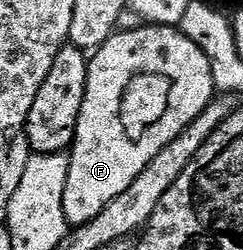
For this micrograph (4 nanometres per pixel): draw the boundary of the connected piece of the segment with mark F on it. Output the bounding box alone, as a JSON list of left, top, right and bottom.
[63,24,216,227]

